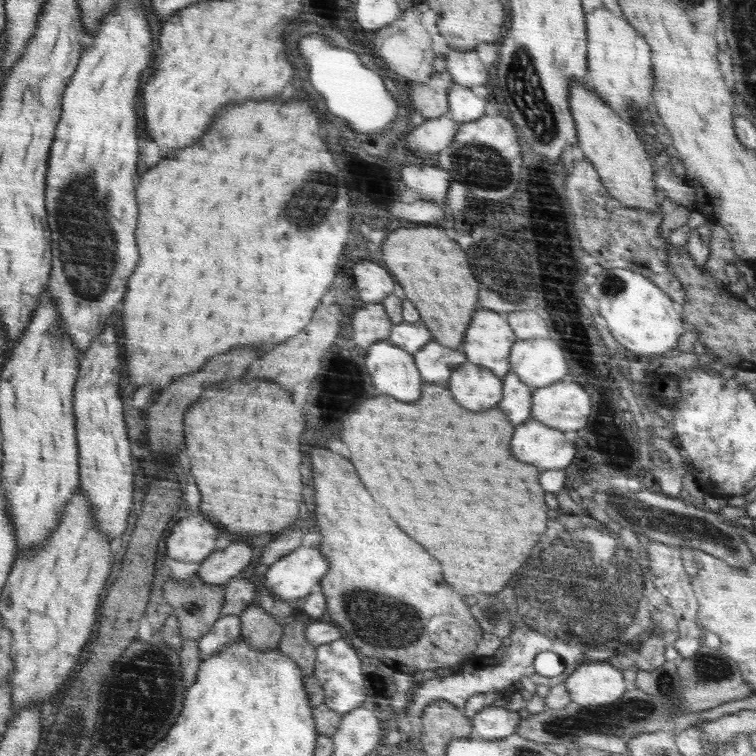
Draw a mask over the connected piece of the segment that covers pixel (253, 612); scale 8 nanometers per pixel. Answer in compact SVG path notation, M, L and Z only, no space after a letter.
M259 603L246 607L239 615L240 634L257 650L274 650L282 638L282 626Z

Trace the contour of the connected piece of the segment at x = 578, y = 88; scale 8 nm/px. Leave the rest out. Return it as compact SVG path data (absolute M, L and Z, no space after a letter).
M574 84L570 88L570 107L577 125L577 138L580 139L577 144L594 165L609 193L624 206L652 212L658 204L652 180L654 170L646 160L644 144L638 140L632 124L624 122L620 112L589 91L586 84Z

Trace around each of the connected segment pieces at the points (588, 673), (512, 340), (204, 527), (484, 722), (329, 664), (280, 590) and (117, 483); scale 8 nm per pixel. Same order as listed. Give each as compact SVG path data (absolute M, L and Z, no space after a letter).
M589 662L577 666L563 685L571 702L582 706L604 706L624 696L622 672L606 662Z
M478 310L472 315L472 321L466 329L463 346L457 350L462 350L468 362L485 366L504 380L510 371L510 352L517 341L515 331L509 326L508 320L502 318L502 315L490 310Z
M200 516L179 519L167 535L167 556L184 562L205 560L215 551L214 542L218 536L220 532L216 526Z
M489 705L474 716L474 739L488 741L499 740L502 737L514 736L521 717L516 711L503 707Z
M345 638L315 647L315 667L313 675L324 690L324 704L343 717L362 705L366 698L364 676L362 676L360 652L356 651Z
M300 546L266 570L264 584L276 598L293 603L294 598L304 599L304 590L308 596L328 572L329 559L322 551Z
M108 326L94 339L94 344L80 358L81 372L78 380L78 398L73 398L73 406L78 406L77 442L80 450L80 489L89 497L93 510L97 512L97 526L110 538L120 540L126 518L132 508L132 456L130 442L126 436L126 423L122 402L118 396L120 382L120 356L114 326Z

